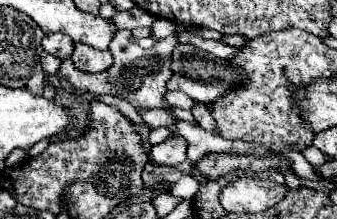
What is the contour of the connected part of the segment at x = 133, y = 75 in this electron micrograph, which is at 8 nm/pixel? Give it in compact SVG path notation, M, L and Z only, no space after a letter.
M119 30L113 38L113 42L109 44L109 50L115 58L115 64L105 70L105 72L99 72L99 74L85 74L81 70L77 70L73 66L71 60L63 60L61 62L61 68L59 68L59 74L61 78L77 90L77 94L115 94L115 96L121 96L125 100L129 100L135 108L163 108L163 110L169 110L169 104L165 102L163 94L165 94L165 84L167 80L173 76L173 68L171 68L171 56L173 56L173 46L177 44L177 38L175 36L169 36L169 38L163 38L159 42L155 42L153 48L139 48L135 44L129 42L129 36L131 36L131 30Z

